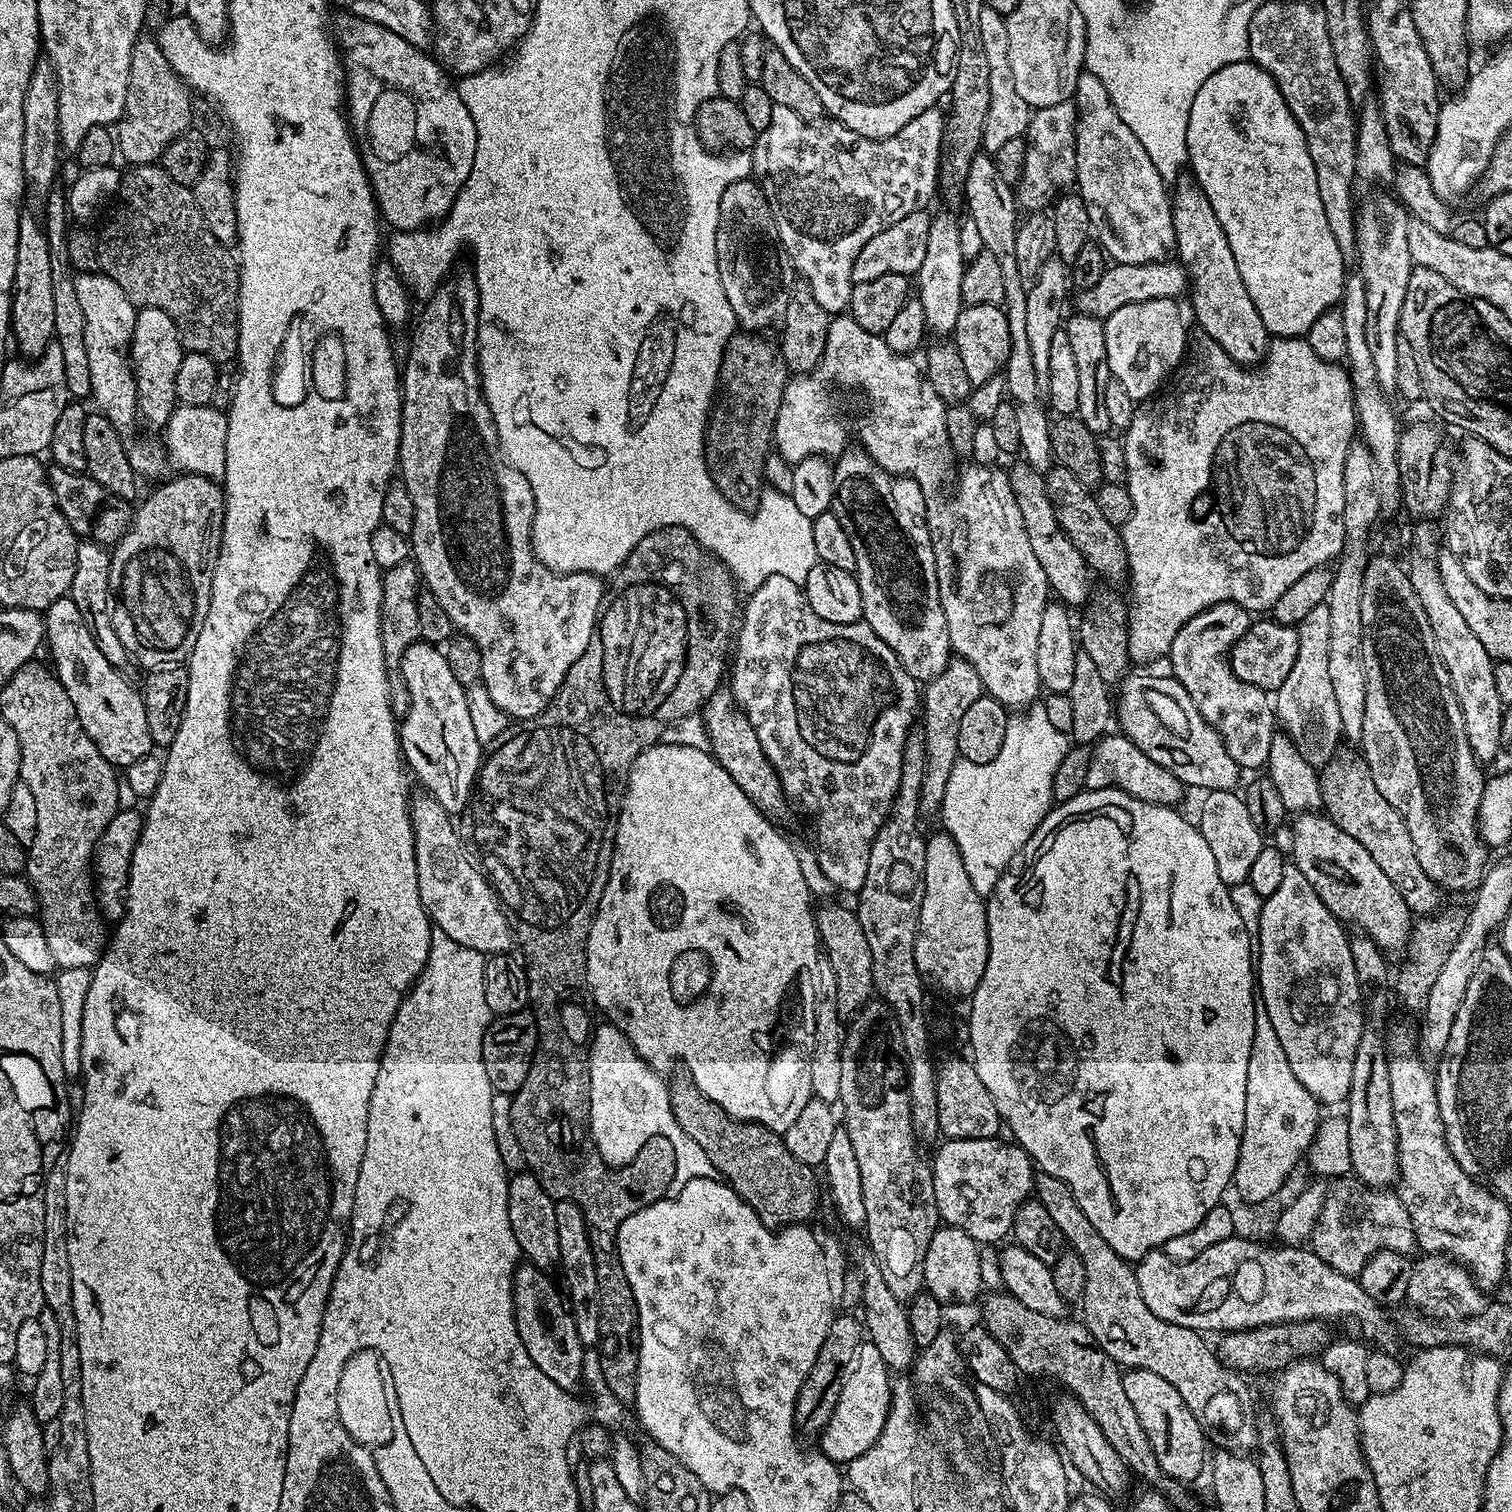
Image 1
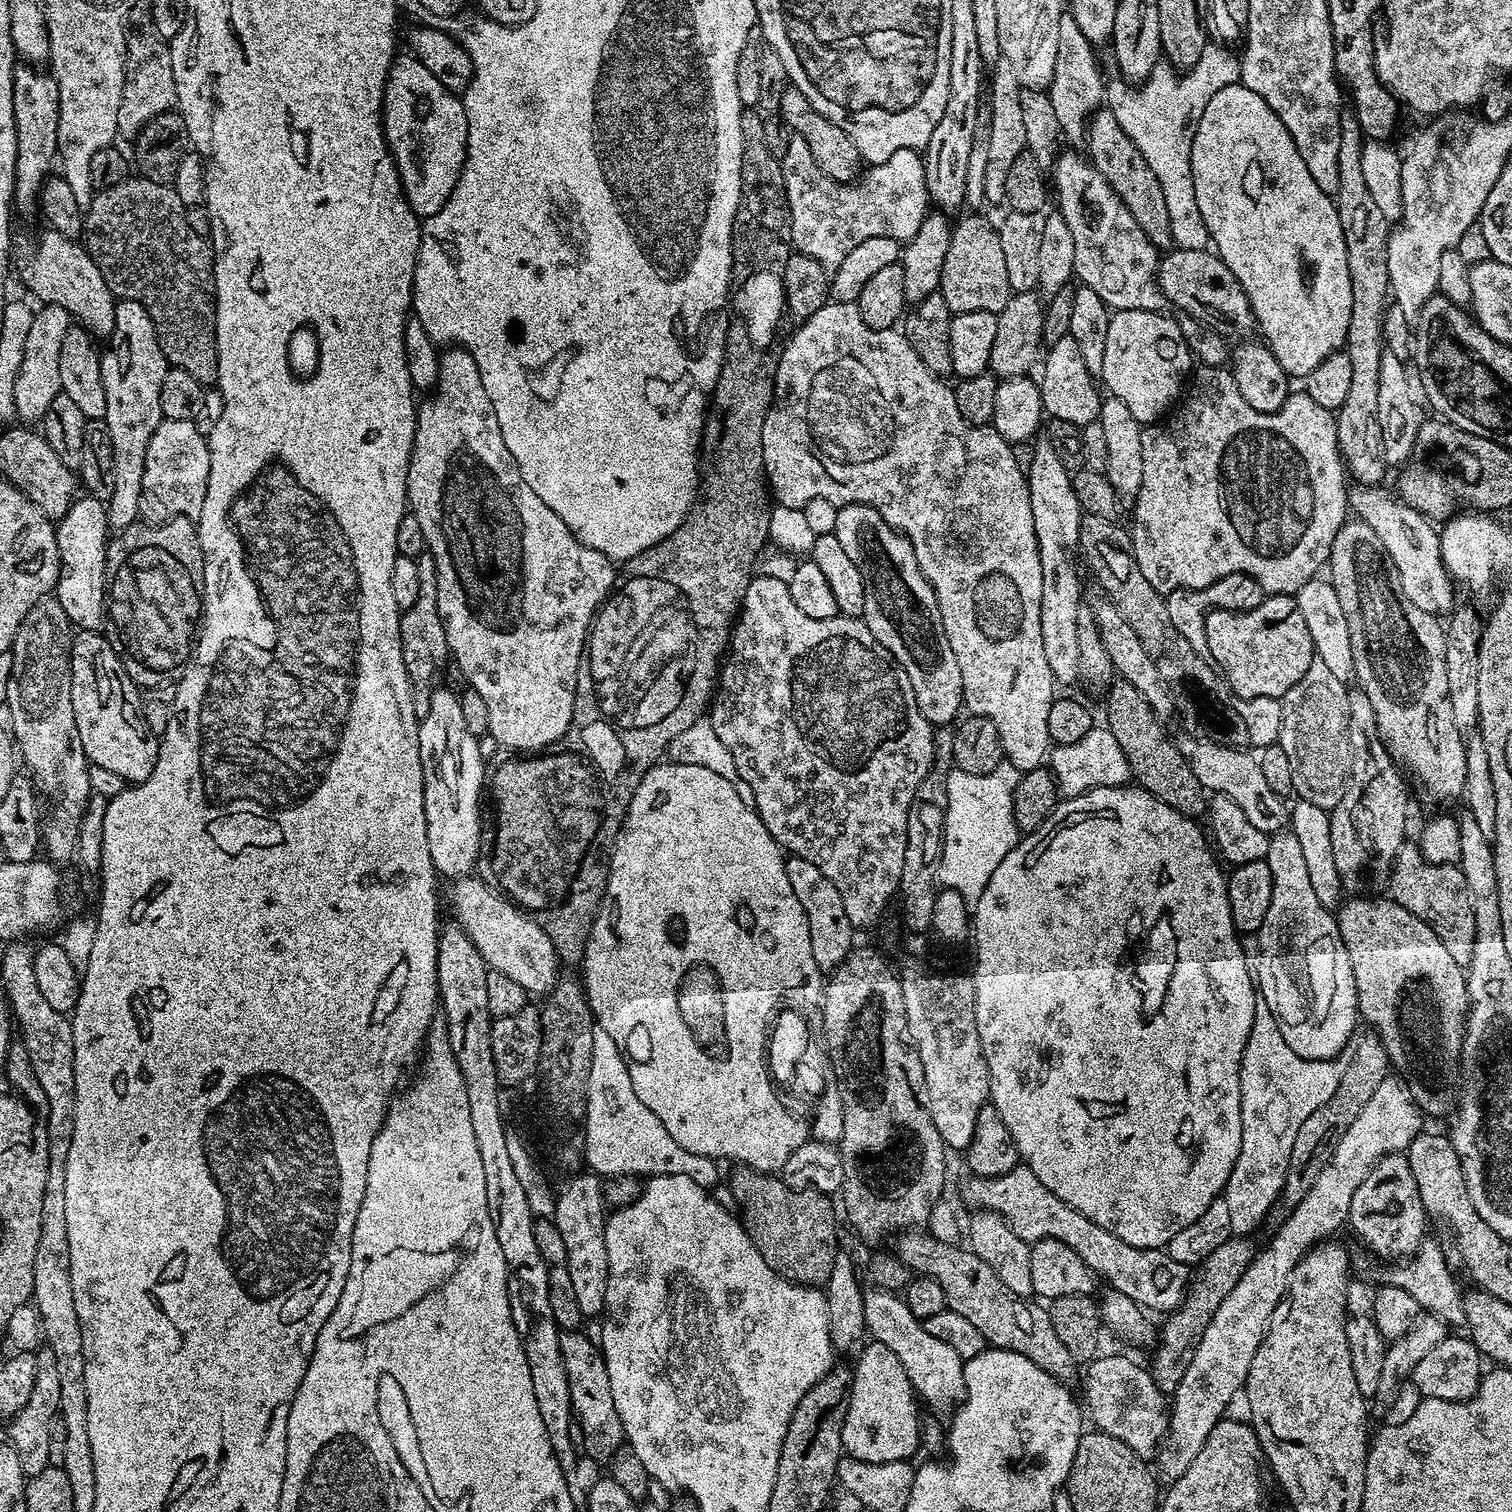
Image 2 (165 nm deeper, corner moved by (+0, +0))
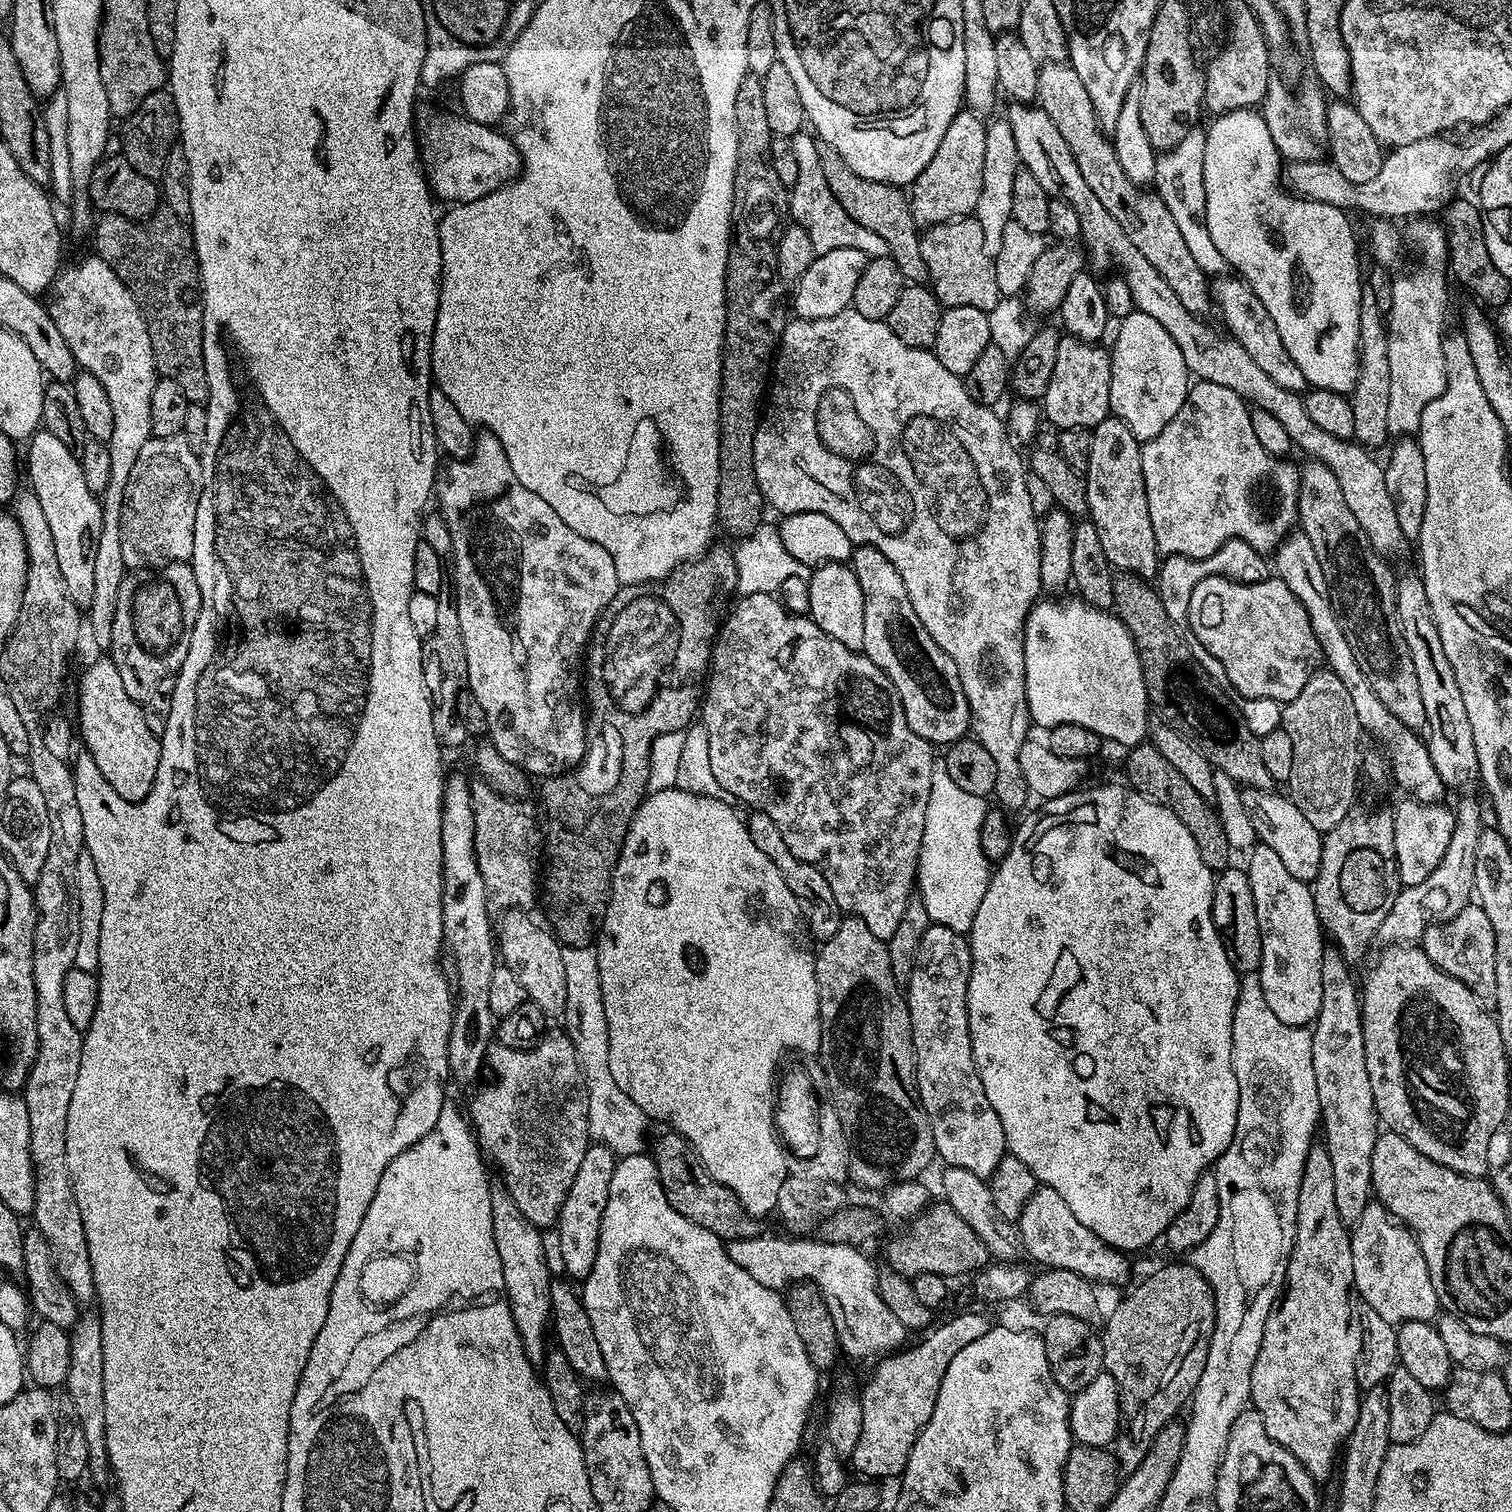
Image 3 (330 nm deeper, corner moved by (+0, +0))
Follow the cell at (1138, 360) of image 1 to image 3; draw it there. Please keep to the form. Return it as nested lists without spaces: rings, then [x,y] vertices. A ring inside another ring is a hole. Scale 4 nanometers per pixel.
[[[1133,310],[1118,326],[1116,341],[1110,344],[1110,412],[1126,422],[1134,438],[1143,442],[1162,434],[1170,418],[1182,410],[1190,387],[1190,373],[1180,344],[1150,314]]]

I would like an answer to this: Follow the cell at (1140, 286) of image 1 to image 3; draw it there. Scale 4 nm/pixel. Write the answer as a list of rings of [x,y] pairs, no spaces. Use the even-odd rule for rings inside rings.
[[[1232,274],[1217,275],[1210,284],[1210,300],[1213,305],[1217,304],[1220,307],[1220,316],[1229,328],[1227,331],[1231,339],[1237,340],[1242,350],[1246,350],[1246,354],[1250,354],[1250,358],[1254,358],[1258,367],[1277,382],[1278,386],[1299,393],[1303,393],[1309,387],[1302,370],[1298,370],[1293,358],[1287,353],[1286,346],[1278,335],[1274,318],[1267,313],[1266,306],[1262,306],[1262,298],[1254,294],[1250,285]]]

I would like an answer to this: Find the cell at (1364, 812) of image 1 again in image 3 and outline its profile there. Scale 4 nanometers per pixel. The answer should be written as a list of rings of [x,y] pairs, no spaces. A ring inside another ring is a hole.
[[[1470,902],[1453,920],[1428,927],[1422,937],[1422,947],[1434,966],[1458,978],[1458,982],[1466,985],[1482,1002],[1495,1001],[1498,974],[1494,926],[1490,926],[1490,918],[1486,918],[1486,910],[1482,910],[1479,903]]]

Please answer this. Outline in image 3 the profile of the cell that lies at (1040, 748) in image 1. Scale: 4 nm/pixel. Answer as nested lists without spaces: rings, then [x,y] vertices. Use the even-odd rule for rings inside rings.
[[[937,762],[930,786],[930,802],[926,806],[916,888],[931,923],[950,926],[950,930],[965,934],[971,933],[974,914],[978,914],[990,875],[990,861],[982,844],[983,820],[990,808],[984,803],[985,797],[966,794],[966,790],[952,781],[950,770]]]

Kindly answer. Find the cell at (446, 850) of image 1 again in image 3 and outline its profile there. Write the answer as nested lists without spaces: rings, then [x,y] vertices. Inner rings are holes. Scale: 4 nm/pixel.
[[[508,910],[498,920],[498,956],[503,967],[514,970],[528,1000],[543,1010],[545,1017],[563,1017],[566,1006],[566,966],[562,966],[562,945],[543,923],[535,924],[524,910]]]

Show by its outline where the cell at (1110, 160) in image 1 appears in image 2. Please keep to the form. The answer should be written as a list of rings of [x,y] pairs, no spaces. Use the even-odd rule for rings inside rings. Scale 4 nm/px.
[[[1070,14],[1061,15],[1058,26],[1058,56],[1054,62],[1052,82],[1046,91],[1054,106],[1054,114],[1058,114],[1060,130],[1065,141],[1083,141],[1086,136],[1086,125],[1092,113],[1106,100],[1106,80],[1104,84],[1094,52],[1094,46],[1089,43],[1086,34],[1078,30],[1078,22],[1074,22]]]

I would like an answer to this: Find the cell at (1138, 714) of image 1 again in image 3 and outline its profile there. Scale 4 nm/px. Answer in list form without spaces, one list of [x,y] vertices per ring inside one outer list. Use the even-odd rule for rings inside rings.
[[[1245,787],[1240,793],[1242,806],[1250,814],[1250,822],[1254,822],[1254,830],[1259,843],[1270,846],[1278,858],[1282,858],[1286,870],[1294,874],[1294,878],[1305,882],[1315,881],[1318,870],[1322,866],[1322,833],[1302,815],[1302,810],[1294,806],[1294,802],[1287,795],[1279,796],[1276,790],[1266,788]]]

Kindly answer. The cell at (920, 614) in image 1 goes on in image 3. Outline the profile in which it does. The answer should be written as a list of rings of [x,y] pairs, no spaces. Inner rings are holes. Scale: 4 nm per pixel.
[[[856,546],[852,549],[850,567],[858,578],[858,586],[862,586],[864,599],[866,638],[862,651],[870,658],[870,662],[886,673],[890,682],[894,682],[910,730],[914,730],[918,738],[929,740],[933,746],[947,746],[965,739],[970,728],[970,717],[966,694],[962,690],[962,678],[958,678],[958,666],[954,666],[954,658],[950,658],[950,654],[946,654],[946,650],[942,650],[938,642],[930,638],[926,626],[922,626],[918,614],[914,614],[914,606],[910,606],[910,594],[906,594],[906,582],[902,582],[902,574],[894,570],[894,562],[890,562],[890,558],[876,548]]]

